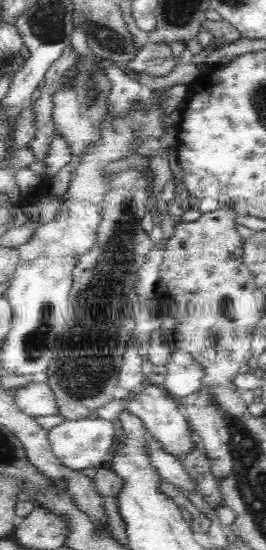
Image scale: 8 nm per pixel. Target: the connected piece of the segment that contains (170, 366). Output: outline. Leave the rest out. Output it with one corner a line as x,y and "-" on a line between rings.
173,350
166,366
167,374
162,387
175,399
189,397
201,389
205,368
197,364
189,353

